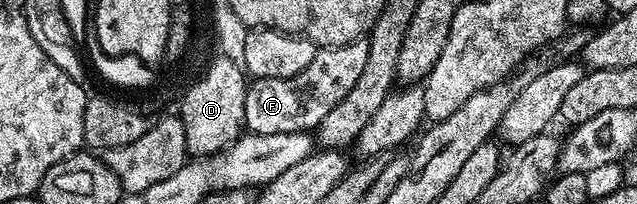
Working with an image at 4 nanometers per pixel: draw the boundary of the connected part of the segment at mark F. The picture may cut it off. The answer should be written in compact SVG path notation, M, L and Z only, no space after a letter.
M359 37L348 45L332 45L320 48L313 55L313 63L289 79L252 80L245 95L245 126L252 133L281 135L282 133L306 133L318 130L321 119L349 95L353 83L365 71L369 59L367 37Z

